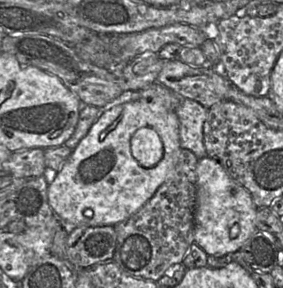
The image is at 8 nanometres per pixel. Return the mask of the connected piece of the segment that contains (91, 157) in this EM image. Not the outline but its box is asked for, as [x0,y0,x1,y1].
[48,99,180,234]

